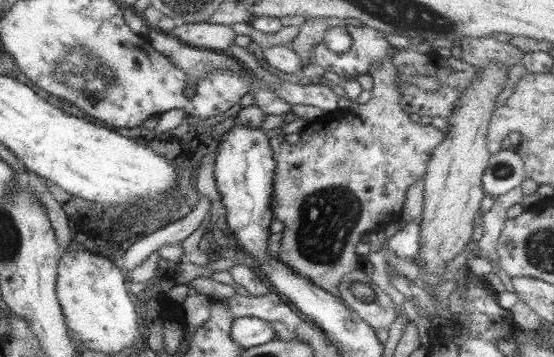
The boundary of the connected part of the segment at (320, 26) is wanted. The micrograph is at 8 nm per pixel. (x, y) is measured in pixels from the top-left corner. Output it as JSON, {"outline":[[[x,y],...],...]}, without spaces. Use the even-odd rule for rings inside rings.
{"outline":[[[333,16],[307,19],[300,26],[299,34],[292,40],[290,46],[301,57],[303,67],[313,63],[314,48],[321,42],[324,32],[328,28],[340,25],[345,25],[344,19]]]}

